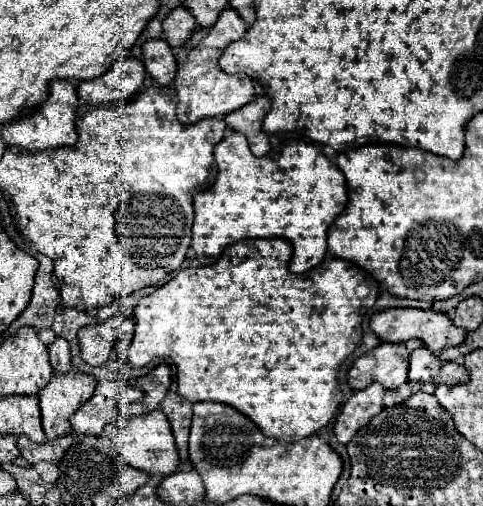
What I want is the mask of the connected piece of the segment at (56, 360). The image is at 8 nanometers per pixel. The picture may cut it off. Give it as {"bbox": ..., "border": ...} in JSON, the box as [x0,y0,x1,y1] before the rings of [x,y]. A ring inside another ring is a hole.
{"bbox":[49,338,71,374],"border":[[[57,338],[49,346],[49,362],[55,370],[55,374],[67,374],[71,372],[71,354],[69,354],[69,342],[63,338]]]}

